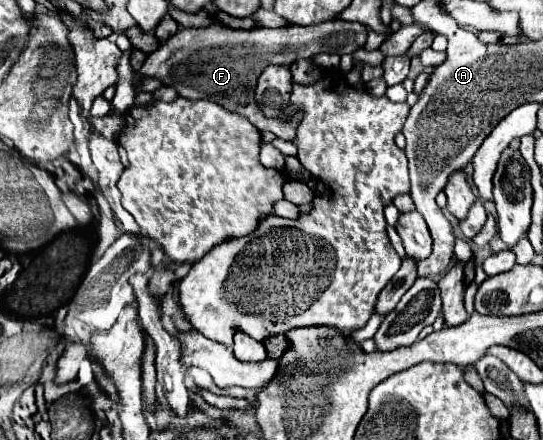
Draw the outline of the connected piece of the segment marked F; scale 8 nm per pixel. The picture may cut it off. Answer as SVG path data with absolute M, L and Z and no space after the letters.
M330 19L318 25L292 25L292 27L254 27L254 29L230 29L222 25L208 25L202 29L180 29L168 41L164 41L154 53L148 55L140 73L146 77L156 77L164 85L174 87L180 97L186 99L206 99L214 101L226 111L246 117L260 131L272 131L276 137L290 141L294 139L294 125L282 123L280 119L268 119L262 115L254 101L254 87L258 75L266 65L290 65L298 59L310 59L316 53L354 53L366 45L368 27L362 23Z

